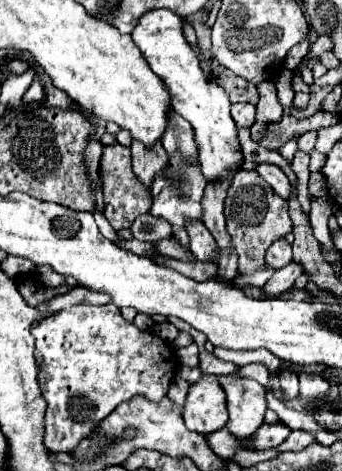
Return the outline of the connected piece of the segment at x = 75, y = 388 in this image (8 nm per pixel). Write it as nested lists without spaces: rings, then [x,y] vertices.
[[[105,304],[105,306],[71,306],[67,310],[61,310],[61,312],[55,312],[53,316],[41,320],[33,330],[31,334],[35,336],[35,358],[37,358],[37,366],[39,366],[39,386],[41,386],[41,392],[43,392],[43,398],[47,400],[47,414],[45,414],[45,448],[49,452],[71,452],[85,436],[89,436],[99,424],[101,420],[111,414],[123,400],[129,400],[131,396],[145,396],[149,400],[161,400],[165,394],[167,394],[167,386],[171,384],[175,372],[177,372],[177,358],[173,354],[173,350],[169,348],[169,344],[165,340],[161,340],[157,334],[153,332],[143,332],[139,330],[135,324],[127,322],[119,308],[115,304]]]

